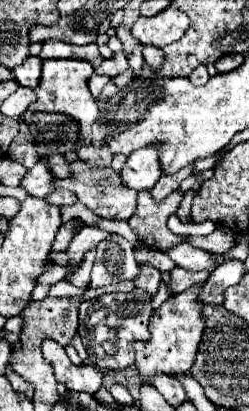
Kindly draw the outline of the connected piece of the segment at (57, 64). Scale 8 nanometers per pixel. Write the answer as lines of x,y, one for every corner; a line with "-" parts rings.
43,61
43,75
41,85
35,89
37,101
29,105
31,111
45,111
45,113
63,113
77,121
79,125
79,139
73,151
77,151
81,145
91,143
91,125
97,119
97,103
93,95
87,89
87,79
91,77
93,67
85,65
85,61

